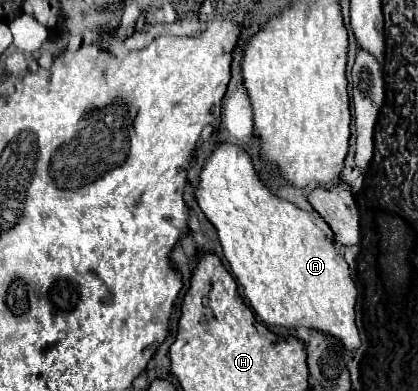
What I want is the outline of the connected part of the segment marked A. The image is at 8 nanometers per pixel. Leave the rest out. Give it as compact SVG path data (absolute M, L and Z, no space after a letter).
M223 143L213 151L201 171L201 181L195 195L201 211L217 229L223 255L229 261L233 275L243 285L243 293L259 321L267 327L283 327L287 331L295 331L299 325L307 327L335 339L347 355L353 355L359 347L353 309L357 287L349 275L345 259L341 257L341 249L333 245L327 223L323 223L315 211L303 211L287 201L281 201L277 195L271 195L265 183L257 177L251 157L241 147L231 143Z

